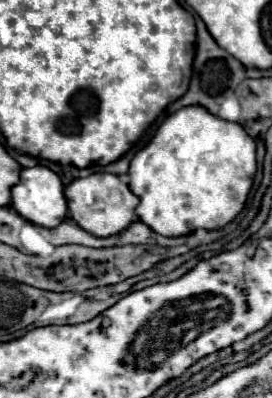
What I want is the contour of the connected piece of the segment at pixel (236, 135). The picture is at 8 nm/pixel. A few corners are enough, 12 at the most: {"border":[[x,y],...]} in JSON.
{"border":[[202,107],[134,155],[136,215],[158,235],[226,227],[256,141]]}

